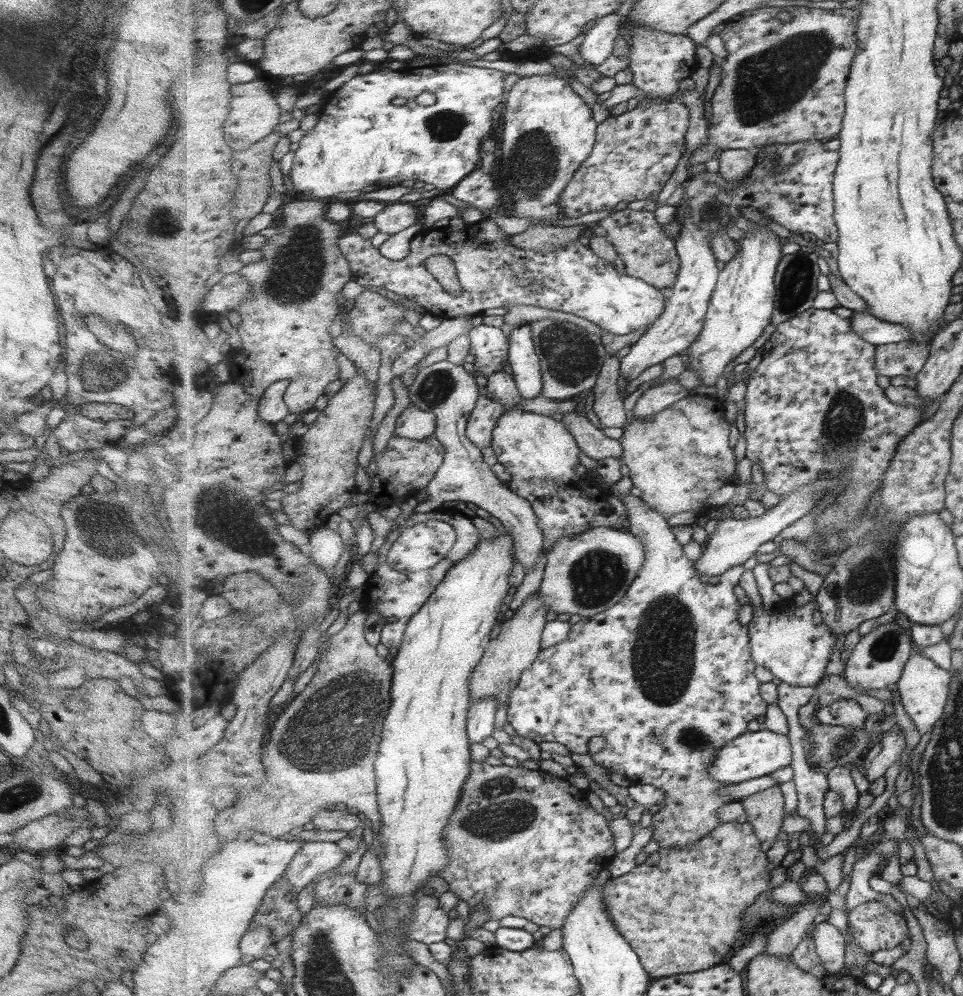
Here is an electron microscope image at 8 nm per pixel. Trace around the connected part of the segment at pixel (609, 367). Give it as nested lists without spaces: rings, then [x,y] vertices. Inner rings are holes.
[[[611,354],[607,356],[607,362],[602,366],[597,384],[592,388],[594,394],[594,412],[600,423],[606,428],[620,428],[623,430],[627,424],[627,410],[625,410],[625,397],[619,394],[620,359],[613,357]]]

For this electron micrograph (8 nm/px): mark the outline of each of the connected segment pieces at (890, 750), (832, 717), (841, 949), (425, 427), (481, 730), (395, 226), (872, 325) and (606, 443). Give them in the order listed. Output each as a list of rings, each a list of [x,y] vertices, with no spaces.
[[[895,727],[891,728],[881,738],[882,750],[871,761],[869,767],[865,771],[865,777],[870,782],[885,776],[885,772],[893,766],[896,762],[901,760],[901,754],[905,752],[908,742],[906,741],[906,735],[900,733],[900,730]]]
[[[839,699],[830,705],[815,710],[819,723],[843,725],[860,729],[865,724],[867,712],[853,699]]]
[[[828,921],[817,924],[812,932],[817,954],[829,975],[838,974],[846,965],[846,940],[842,930]]]
[[[410,403],[396,420],[394,435],[409,440],[423,441],[433,437],[437,432],[437,416],[419,408],[417,404]]]
[[[484,697],[472,703],[468,716],[468,733],[471,742],[483,742],[496,729],[498,701]]]
[[[396,201],[386,203],[386,207],[381,214],[377,214],[373,221],[374,227],[380,232],[394,235],[418,223],[419,210],[417,210],[417,206]]]
[[[853,311],[849,319],[853,324],[853,331],[871,344],[895,344],[912,340],[912,330],[908,326],[885,322],[869,311]]]
[[[571,412],[563,415],[563,422],[573,437],[578,442],[581,450],[589,458],[601,462],[603,458],[624,458],[624,446],[622,442],[613,440],[603,434],[595,424],[591,424],[586,418],[585,412]]]

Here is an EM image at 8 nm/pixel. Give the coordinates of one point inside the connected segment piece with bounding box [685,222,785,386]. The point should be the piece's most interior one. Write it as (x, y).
(743, 303)

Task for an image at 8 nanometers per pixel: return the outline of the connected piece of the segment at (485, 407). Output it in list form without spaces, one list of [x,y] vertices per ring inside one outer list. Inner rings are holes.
[[[480,396],[478,405],[471,415],[466,435],[477,447],[491,447],[494,441],[494,431],[499,420],[505,415],[503,404],[499,404],[489,396]]]

